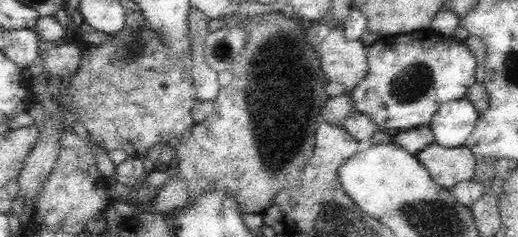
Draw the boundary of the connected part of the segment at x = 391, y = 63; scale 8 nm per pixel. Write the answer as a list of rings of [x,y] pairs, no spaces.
[[[418,29],[414,33],[400,33],[396,36],[380,36],[369,45],[367,53],[368,73],[359,81],[350,93],[350,99],[356,112],[366,114],[379,131],[382,129],[410,129],[419,125],[429,125],[439,105],[466,97],[468,89],[476,82],[474,74],[478,64],[473,51],[465,41],[444,36],[435,30]]]

